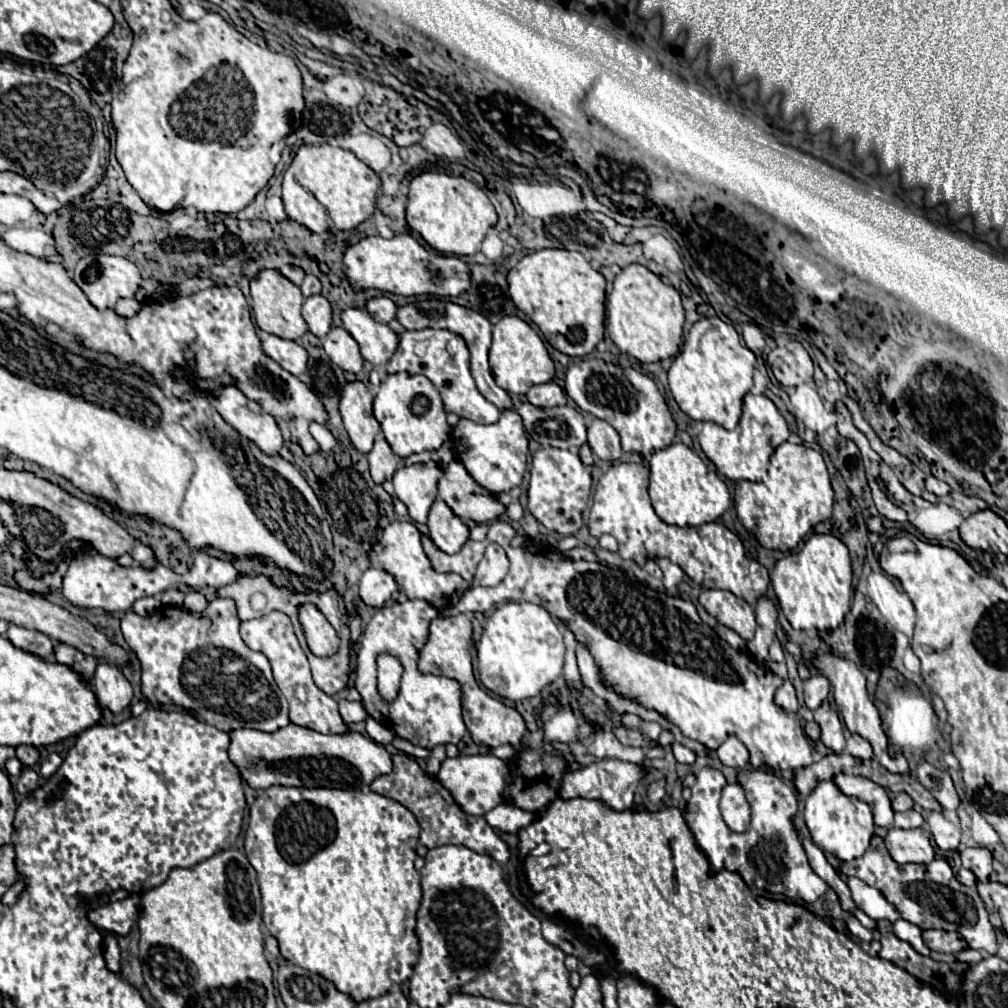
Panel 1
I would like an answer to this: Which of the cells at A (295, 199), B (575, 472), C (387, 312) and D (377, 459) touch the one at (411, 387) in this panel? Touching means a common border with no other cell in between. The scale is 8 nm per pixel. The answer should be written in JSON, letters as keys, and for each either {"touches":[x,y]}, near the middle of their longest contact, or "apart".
{"A":"apart","B":"apart","C":"apart","D":{"touches":[390,446]}}

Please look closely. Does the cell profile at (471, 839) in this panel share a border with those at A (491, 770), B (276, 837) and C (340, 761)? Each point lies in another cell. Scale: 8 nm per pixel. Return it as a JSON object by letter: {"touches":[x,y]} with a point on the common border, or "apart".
{"A":{"touches":[456,801]},"B":{"touches":[404,806]},"C":{"touches":[382,775]}}

